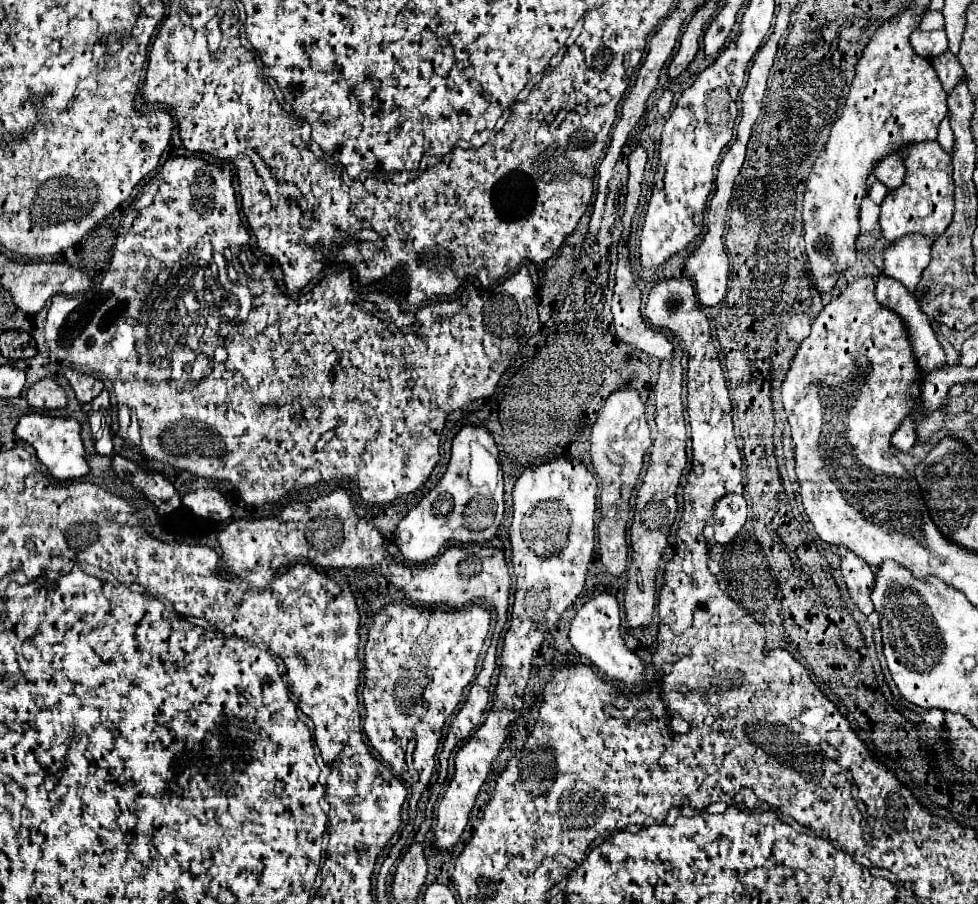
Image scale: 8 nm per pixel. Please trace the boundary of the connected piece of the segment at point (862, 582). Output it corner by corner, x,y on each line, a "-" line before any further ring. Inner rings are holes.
847,552
845,556
841,556
841,574
855,606
865,616
869,616
873,612
873,604
869,596
875,582
875,572
871,570
871,566
863,562
859,556
855,556
853,552

